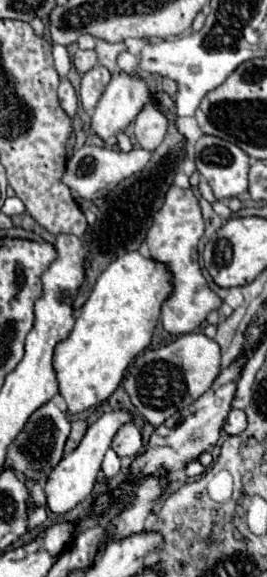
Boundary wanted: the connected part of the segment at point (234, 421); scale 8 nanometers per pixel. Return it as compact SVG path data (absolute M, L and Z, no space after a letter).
M233 409L233 411L229 413L229 417L227 417L227 421L225 421L223 431L225 431L227 435L241 435L241 433L245 431L245 427L247 427L247 417L245 417L245 413L239 411L239 409Z

